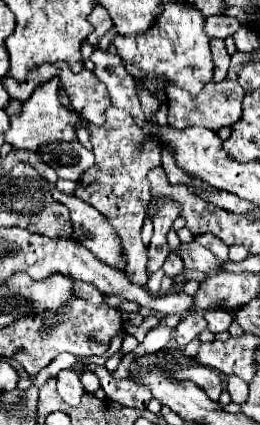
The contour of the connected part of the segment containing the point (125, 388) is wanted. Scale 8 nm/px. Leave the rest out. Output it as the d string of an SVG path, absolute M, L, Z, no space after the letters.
M83 363L79 367L79 371L91 371L99 377L101 387L105 389L107 397L119 405L125 407L135 407L135 409L145 409L149 405L149 401L153 399L151 391L147 387L141 387L137 383L133 383L131 379L115 379L113 373L109 369L105 369L103 365L95 365L95 363Z

